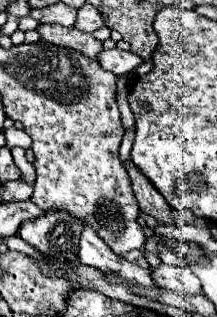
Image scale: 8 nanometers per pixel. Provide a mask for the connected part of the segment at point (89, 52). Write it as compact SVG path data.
M40 24L36 28L36 32L40 34L40 38L44 42L80 50L82 54L86 54L90 58L96 58L98 52L102 50L102 42L96 40L92 34L86 34L86 32L80 32L74 28L66 28L60 24Z

